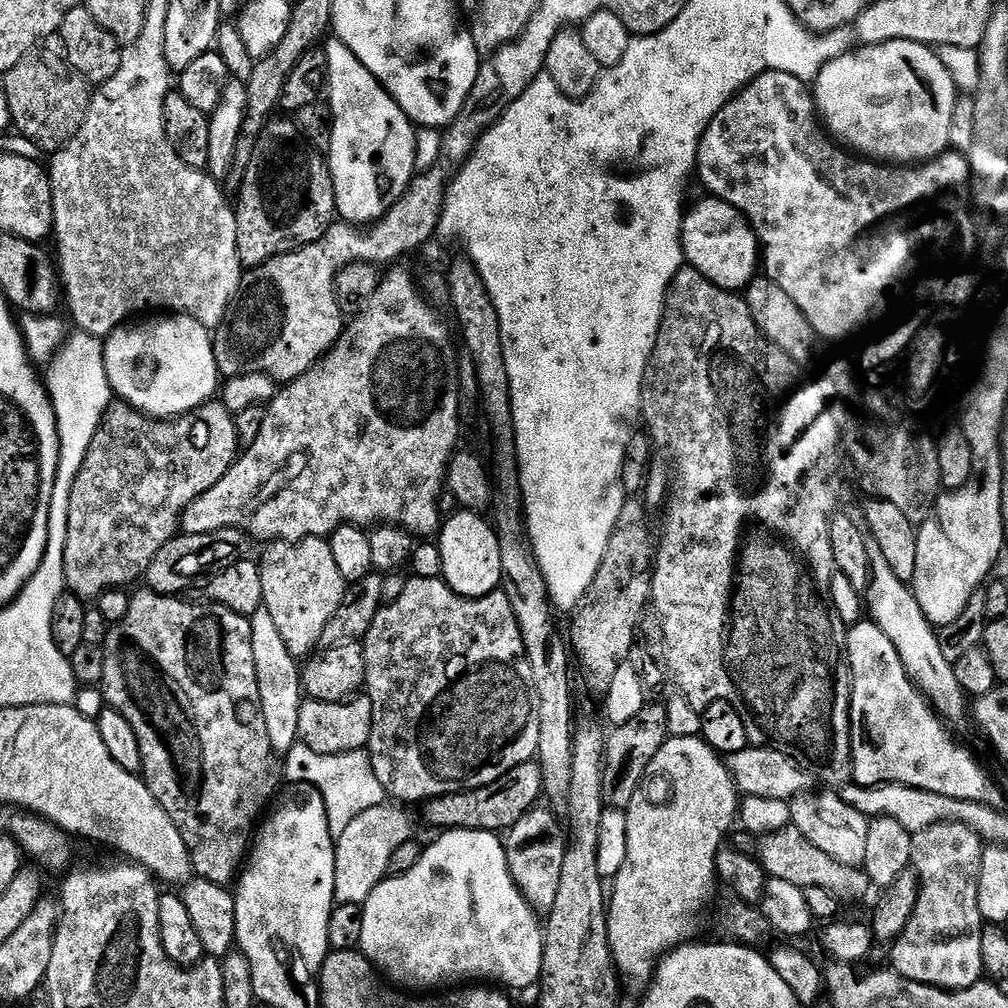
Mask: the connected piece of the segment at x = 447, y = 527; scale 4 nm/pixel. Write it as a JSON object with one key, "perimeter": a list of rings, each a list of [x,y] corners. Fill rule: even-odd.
{"perimeter":[[[456,510],[449,520],[447,517],[443,521],[438,533],[444,583],[449,584],[459,596],[468,596],[472,600],[497,591],[504,579],[502,554],[496,530],[489,521],[487,524],[484,519],[483,515],[475,512]]]}

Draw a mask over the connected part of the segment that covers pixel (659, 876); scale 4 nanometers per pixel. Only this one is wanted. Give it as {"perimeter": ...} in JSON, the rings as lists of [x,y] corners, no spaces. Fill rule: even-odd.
{"perimeter":[[[669,736],[651,760],[646,774],[647,776],[641,781],[639,790],[636,791],[636,796],[625,809],[627,818],[626,858],[624,858],[621,869],[616,872],[614,879],[611,881],[610,903],[606,908],[608,913],[608,941],[612,951],[613,965],[619,969],[623,977],[625,974],[628,979],[633,980],[636,984],[640,983],[641,986],[647,985],[651,981],[654,969],[664,953],[672,951],[673,948],[681,944],[689,943],[695,937],[692,935],[700,928],[699,911],[707,902],[712,887],[718,884],[715,858],[725,843],[724,835],[731,830],[732,823],[735,825],[738,820],[738,791],[731,770],[728,769],[727,763],[722,759],[720,753],[712,749],[700,736]]]}

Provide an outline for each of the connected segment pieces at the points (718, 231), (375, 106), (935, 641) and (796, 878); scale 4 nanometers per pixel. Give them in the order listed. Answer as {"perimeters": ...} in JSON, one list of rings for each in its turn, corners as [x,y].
{"perimeters":[[[[707,199],[698,201],[693,208],[691,205],[680,225],[680,245],[684,247],[687,267],[702,274],[715,288],[739,293],[757,279],[762,264],[760,241],[742,212],[725,200]]],[[[329,39],[322,51],[327,64],[326,100],[328,96],[330,109],[326,163],[332,174],[336,210],[341,221],[368,226],[397,204],[417,175],[417,129],[391,94],[342,41]]],[[[869,543],[868,554],[871,580],[866,591],[867,615],[872,623],[879,626],[882,634],[886,634],[890,642],[894,642],[902,658],[902,666],[906,666],[908,677],[928,697],[932,707],[940,713],[941,717],[949,721],[962,719],[966,695],[962,686],[958,684],[953,665],[946,662],[946,657],[942,654],[937,629],[925,618],[911,587],[900,580],[898,574],[894,574],[894,570],[890,570],[886,558],[882,558],[882,550],[878,550],[876,544]]],[[[794,826],[761,835],[758,842],[758,861],[771,878],[793,883],[803,890],[821,888],[836,900],[860,900],[870,889],[870,881],[863,867],[856,865],[855,868],[852,862],[841,862],[829,852],[818,850],[818,846],[814,846],[814,842],[806,839]]]]}

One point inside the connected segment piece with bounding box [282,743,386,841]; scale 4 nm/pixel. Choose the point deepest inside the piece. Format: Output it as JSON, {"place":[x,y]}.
{"place":[349,787]}

